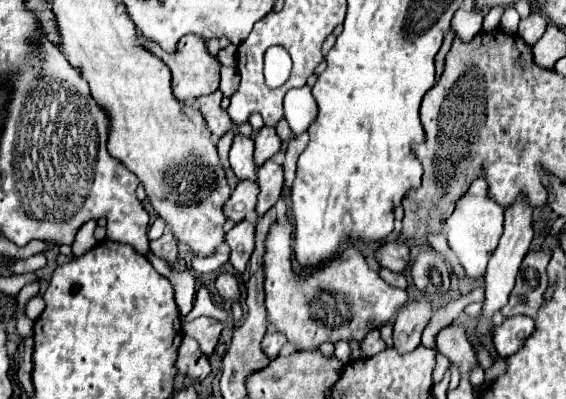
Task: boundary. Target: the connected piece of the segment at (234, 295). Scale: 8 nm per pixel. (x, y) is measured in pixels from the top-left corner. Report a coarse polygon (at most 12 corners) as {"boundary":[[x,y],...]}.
{"boundary":[[224,273],[216,279],[218,293],[232,301],[232,317],[240,321],[240,285],[234,275]]}

